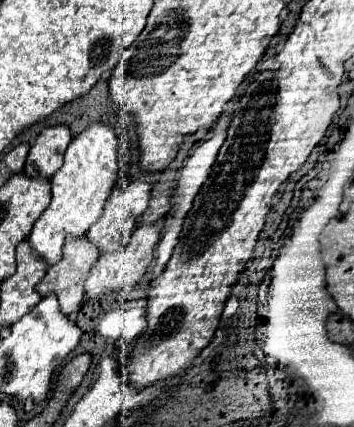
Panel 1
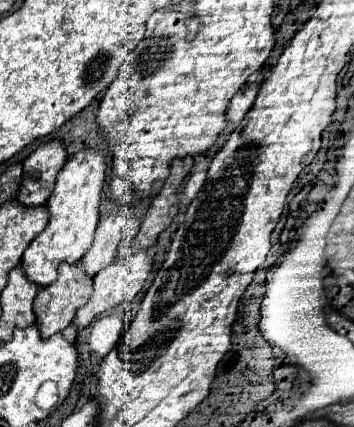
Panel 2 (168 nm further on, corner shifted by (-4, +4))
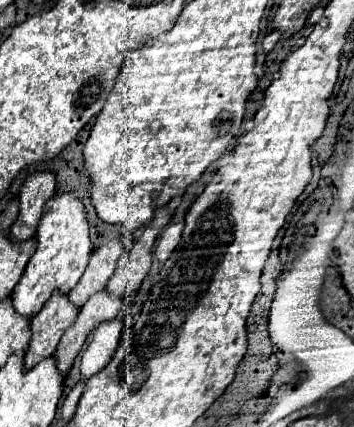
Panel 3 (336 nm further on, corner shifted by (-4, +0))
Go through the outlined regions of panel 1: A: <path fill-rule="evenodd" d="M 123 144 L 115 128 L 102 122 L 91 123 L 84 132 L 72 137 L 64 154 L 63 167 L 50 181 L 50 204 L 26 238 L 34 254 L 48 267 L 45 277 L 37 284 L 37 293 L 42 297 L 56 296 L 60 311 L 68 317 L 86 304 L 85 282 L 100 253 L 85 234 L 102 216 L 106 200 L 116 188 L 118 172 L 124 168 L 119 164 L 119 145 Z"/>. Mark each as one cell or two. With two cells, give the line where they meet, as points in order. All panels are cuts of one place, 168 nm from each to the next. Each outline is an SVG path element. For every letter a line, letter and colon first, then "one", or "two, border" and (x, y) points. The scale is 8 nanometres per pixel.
A: two, border (84, 236), (69, 236), (63, 242), (61, 257), (48, 267)

